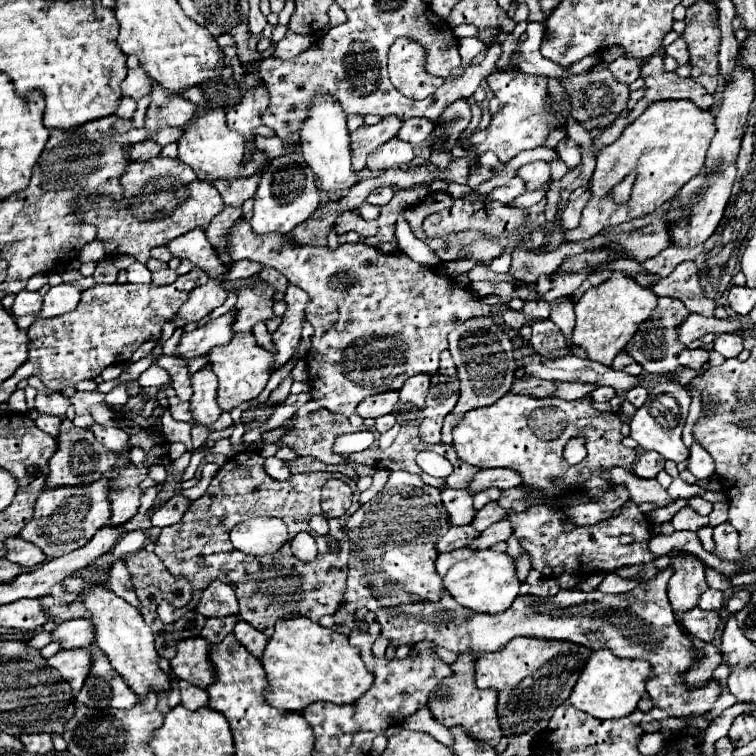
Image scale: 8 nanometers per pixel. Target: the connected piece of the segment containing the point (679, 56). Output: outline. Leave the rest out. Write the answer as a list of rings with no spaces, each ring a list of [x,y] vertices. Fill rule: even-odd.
[[[683,38],[675,40],[673,44],[669,44],[669,46],[665,48],[665,54],[667,54],[667,56],[671,56],[671,58],[675,58],[675,60],[677,60],[677,64],[687,64],[687,62],[689,62],[687,44],[685,44],[685,40],[683,40]]]

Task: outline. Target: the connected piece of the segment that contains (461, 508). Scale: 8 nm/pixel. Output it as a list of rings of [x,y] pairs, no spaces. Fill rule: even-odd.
[[[443,488],[441,490],[441,500],[449,516],[451,526],[463,526],[471,524],[475,516],[473,508],[473,496],[465,490],[453,490],[453,488]]]

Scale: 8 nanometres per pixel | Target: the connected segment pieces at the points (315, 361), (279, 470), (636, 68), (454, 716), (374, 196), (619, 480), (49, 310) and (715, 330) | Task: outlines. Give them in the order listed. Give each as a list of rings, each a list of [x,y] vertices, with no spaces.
[[[241,218],[235,228],[229,234],[229,246],[227,252],[231,258],[243,260],[255,260],[263,266],[271,266],[279,272],[283,272],[289,280],[289,284],[299,286],[309,294],[307,304],[307,320],[315,328],[315,334],[311,338],[313,348],[307,354],[307,368],[309,368],[309,380],[311,380],[311,398],[319,404],[319,408],[325,408],[333,414],[351,416],[361,400],[367,396],[379,394],[379,392],[391,392],[403,388],[405,380],[415,374],[429,374],[435,376],[439,370],[439,354],[447,348],[447,336],[451,330],[455,330],[461,322],[469,318],[479,316],[493,316],[495,324],[501,326],[515,348],[523,350],[523,358],[535,356],[537,352],[531,348],[527,340],[521,338],[521,334],[513,328],[507,328],[505,322],[495,316],[491,306],[485,306],[479,298],[471,294],[467,288],[449,286],[449,278],[429,270],[421,270],[417,262],[413,262],[407,254],[383,254],[373,246],[367,246],[363,242],[359,244],[343,244],[337,250],[319,248],[319,246],[297,246],[287,242],[287,236],[271,234],[271,236],[257,236],[249,222]]]
[[[275,456],[267,458],[267,460],[265,460],[265,464],[263,464],[263,468],[265,468],[265,472],[267,472],[271,478],[281,480],[281,482],[283,482],[283,480],[287,480],[287,478],[291,476],[291,472],[289,472],[287,464],[285,464],[283,460],[275,458]]]
[[[621,56],[619,60],[609,64],[609,70],[613,72],[613,76],[617,80],[631,84],[641,76],[641,66],[643,66],[643,60],[633,60],[631,56]]]
[[[463,654],[453,666],[455,670],[453,676],[449,676],[447,680],[443,680],[443,684],[447,686],[447,696],[435,696],[435,700],[429,700],[429,710],[433,714],[433,718],[443,724],[445,728],[453,728],[453,726],[461,726],[471,738],[487,742],[491,748],[495,748],[499,744],[499,740],[503,738],[502,730],[497,722],[497,692],[495,690],[481,690],[475,686],[473,680],[473,654]]]
[[[381,186],[367,196],[367,202],[373,204],[373,206],[385,206],[391,198],[393,198],[393,188],[391,186]]]
[[[611,468],[607,470],[611,474],[611,480],[613,484],[623,484],[627,486],[629,494],[631,494],[631,500],[635,504],[641,504],[641,502],[651,502],[655,506],[667,506],[673,502],[673,498],[667,494],[665,488],[659,486],[657,480],[645,480],[645,478],[639,478],[635,474],[629,474],[625,472],[623,468]]]
[[[71,284],[53,286],[45,294],[43,310],[37,316],[53,318],[53,316],[63,316],[63,314],[75,310],[77,304],[79,304],[79,300],[81,300],[81,292],[83,292],[83,289],[77,286],[71,286]]]
[[[689,314],[687,320],[679,326],[679,340],[689,346],[693,340],[699,340],[705,334],[725,334],[725,332],[749,332],[751,326],[743,324],[739,320],[727,318],[727,320],[719,320],[719,318],[705,318],[701,314]]]

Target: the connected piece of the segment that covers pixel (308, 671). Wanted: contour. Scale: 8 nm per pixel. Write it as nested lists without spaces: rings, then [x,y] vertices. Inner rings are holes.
[[[305,616],[279,620],[275,624],[275,634],[265,648],[261,662],[269,680],[265,698],[271,706],[285,712],[303,712],[309,704],[319,700],[353,704],[373,684],[373,674],[363,664],[361,652],[349,644],[347,636],[331,628],[321,628]]]

